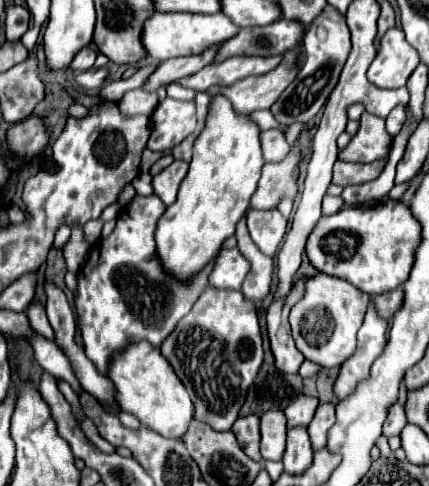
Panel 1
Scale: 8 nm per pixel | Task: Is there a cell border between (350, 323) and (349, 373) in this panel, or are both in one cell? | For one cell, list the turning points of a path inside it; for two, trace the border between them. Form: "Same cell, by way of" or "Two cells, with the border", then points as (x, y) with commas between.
Two cells, with the border (340, 367), (356, 350), (357, 334), (360, 327), (364, 324), (365, 314), (370, 302)

